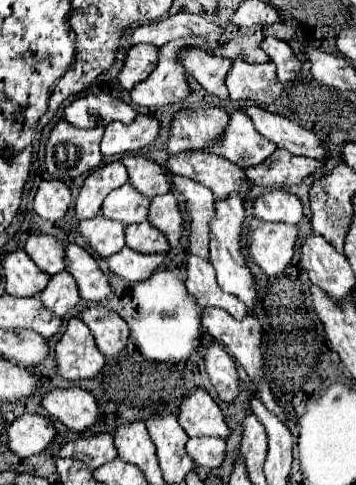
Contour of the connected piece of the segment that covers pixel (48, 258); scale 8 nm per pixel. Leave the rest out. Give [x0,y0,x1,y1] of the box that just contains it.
[25,235,65,275]

